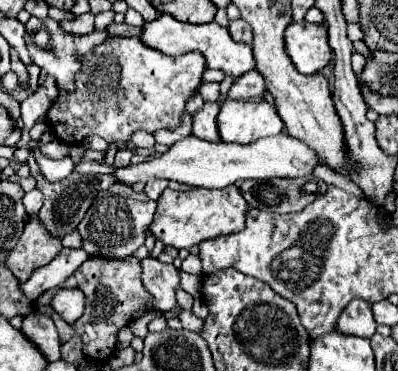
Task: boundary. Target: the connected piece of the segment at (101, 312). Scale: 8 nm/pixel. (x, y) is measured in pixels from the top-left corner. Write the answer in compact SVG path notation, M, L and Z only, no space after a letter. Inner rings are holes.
M130 256L126 260L106 260L106 258L88 258L66 282L62 282L58 288L52 288L48 292L44 292L44 296L40 296L34 304L34 308L46 316L50 316L58 328L60 334L60 342L66 342L66 328L70 336L80 336L82 338L82 352L114 352L116 350L116 334L122 326L130 324L130 314L138 308L146 308L152 302L152 296L144 290L142 286L142 268L140 268L140 260ZM60 288L80 288L86 294L86 310L84 316L68 326L64 324L64 320L50 308L50 300L52 296L60 290Z

